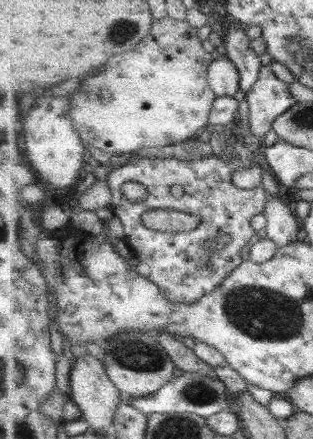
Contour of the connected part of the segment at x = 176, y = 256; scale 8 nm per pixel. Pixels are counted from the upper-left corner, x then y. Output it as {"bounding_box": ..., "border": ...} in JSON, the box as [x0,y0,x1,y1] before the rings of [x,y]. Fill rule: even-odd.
{"bounding_box":[106,136,270,304],"border":[[[240,136],[232,149],[237,153],[237,159],[230,161],[214,155],[200,160],[136,159],[114,169],[106,179],[113,194],[111,214],[119,217],[125,233],[124,241],[140,260],[136,270],[145,279],[156,283],[172,302],[192,304],[210,295],[243,263],[244,250],[250,247],[248,242],[256,234],[252,218],[262,214],[267,206],[270,196],[262,185],[251,189],[234,186],[233,174],[253,166],[255,154]],[[131,180],[140,181],[148,189],[148,196],[142,202],[132,202],[122,192],[121,186]],[[174,186],[184,186],[186,190],[180,200],[170,194]],[[170,204],[174,210],[201,216],[200,226],[191,231],[167,233],[152,230],[143,223],[142,216],[148,209],[170,209]],[[220,235],[230,235],[231,240],[225,246],[207,248],[207,244]]]}

